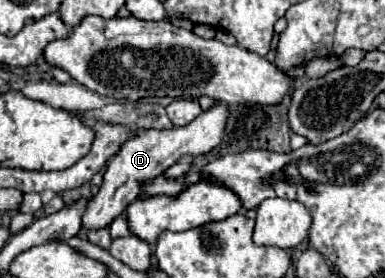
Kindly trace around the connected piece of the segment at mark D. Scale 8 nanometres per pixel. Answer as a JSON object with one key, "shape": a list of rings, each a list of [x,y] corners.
{"shape":[[[217,104],[211,110],[203,112],[199,118],[195,118],[191,124],[171,130],[139,130],[135,138],[125,142],[125,146],[119,150],[119,154],[109,162],[107,172],[103,176],[103,184],[99,192],[89,200],[89,206],[83,214],[83,226],[89,230],[105,228],[109,226],[123,210],[129,206],[129,202],[135,202],[141,194],[143,182],[151,182],[159,174],[163,174],[169,166],[173,166],[183,156],[199,156],[209,150],[213,150],[223,136],[223,128],[227,122],[227,116],[233,112],[233,108],[225,104]]]}

